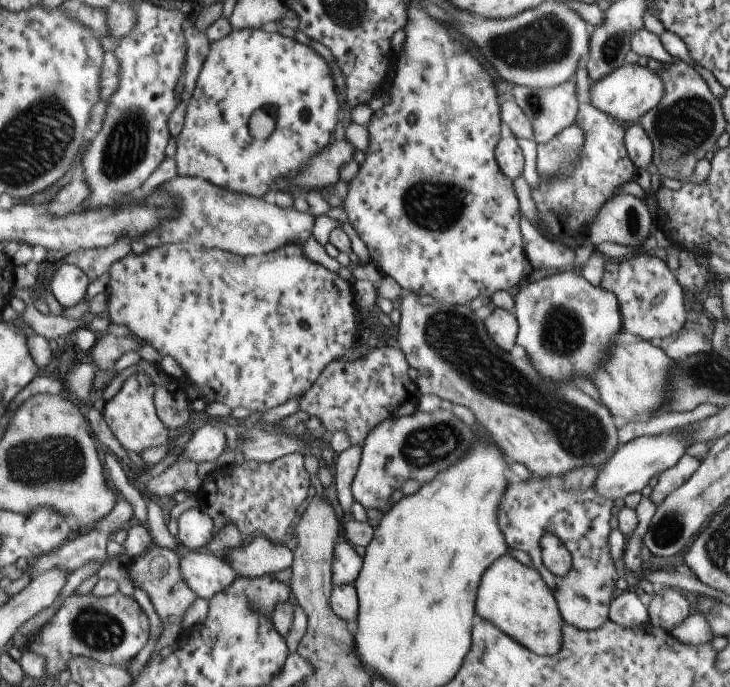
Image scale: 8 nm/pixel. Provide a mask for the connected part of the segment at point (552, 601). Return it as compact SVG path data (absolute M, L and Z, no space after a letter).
M509 552L497 558L484 572L475 603L477 618L492 622L498 630L503 630L504 634L534 654L546 656L560 652L565 622L552 590L544 584L535 568L522 564Z

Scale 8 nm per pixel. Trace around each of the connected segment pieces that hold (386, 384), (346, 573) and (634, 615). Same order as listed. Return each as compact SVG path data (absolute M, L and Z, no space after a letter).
M378 344L366 356L353 361L332 361L314 386L299 400L298 410L317 417L327 431L346 432L352 446L364 446L368 433L383 420L410 416L418 408L419 386L408 375L410 366L402 349Z
M336 543L332 566L331 579L334 585L353 585L363 565L363 559L356 553L351 543Z
M621 591L610 603L608 621L624 628L642 626L650 623L650 614L636 593Z

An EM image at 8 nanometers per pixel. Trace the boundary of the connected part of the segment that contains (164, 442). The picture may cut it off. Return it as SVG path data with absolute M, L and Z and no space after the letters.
M144 372L128 376L112 400L105 401L103 417L118 442L128 450L142 454L144 450L168 446L168 428L158 418L155 409L155 385Z

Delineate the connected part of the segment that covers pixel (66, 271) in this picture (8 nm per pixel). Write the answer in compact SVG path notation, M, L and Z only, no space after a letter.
M61 263L50 280L50 292L61 306L67 309L83 301L88 284L88 276L78 266Z

